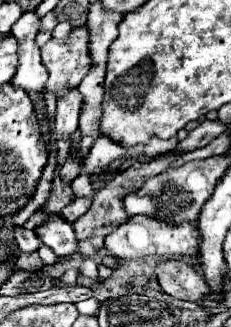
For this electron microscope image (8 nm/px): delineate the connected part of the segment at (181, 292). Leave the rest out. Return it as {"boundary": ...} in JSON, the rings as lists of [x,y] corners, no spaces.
{"boundary":[[[163,260],[155,266],[155,276],[159,280],[161,290],[171,294],[173,298],[203,302],[207,294],[207,286],[203,276],[195,266],[189,266],[183,260]]]}

